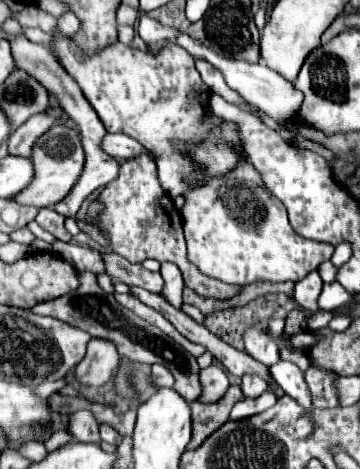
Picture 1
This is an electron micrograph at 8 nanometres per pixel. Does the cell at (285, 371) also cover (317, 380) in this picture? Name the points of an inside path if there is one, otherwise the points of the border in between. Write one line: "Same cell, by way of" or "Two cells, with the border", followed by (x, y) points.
Two cells, with the border (305, 372), (305, 380), (308, 384), (310, 393), (313, 397), (314, 409)

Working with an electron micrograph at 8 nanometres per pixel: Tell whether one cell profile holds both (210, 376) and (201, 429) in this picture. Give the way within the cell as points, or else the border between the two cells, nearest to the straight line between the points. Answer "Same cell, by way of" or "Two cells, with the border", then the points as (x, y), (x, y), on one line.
Two cells, with the border (199, 400), (202, 403), (215, 403), (226, 394), (226, 391), (229, 389), (229, 386), (231, 385)

